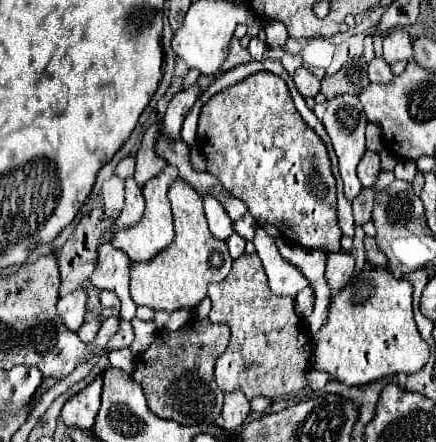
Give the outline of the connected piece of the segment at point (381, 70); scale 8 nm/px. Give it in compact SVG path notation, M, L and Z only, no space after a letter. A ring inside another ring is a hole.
M375 57L369 61L369 67L367 67L367 75L373 83L387 83L393 79L393 73L389 69L389 63L385 63L385 59L381 57Z

